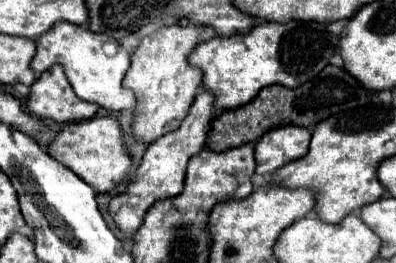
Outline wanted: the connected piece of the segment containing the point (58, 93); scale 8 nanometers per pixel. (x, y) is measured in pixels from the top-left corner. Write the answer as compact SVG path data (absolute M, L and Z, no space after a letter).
M52 66L36 78L36 82L30 86L26 106L32 114L50 118L54 122L86 120L98 110L96 104L88 104L74 94L62 66Z

